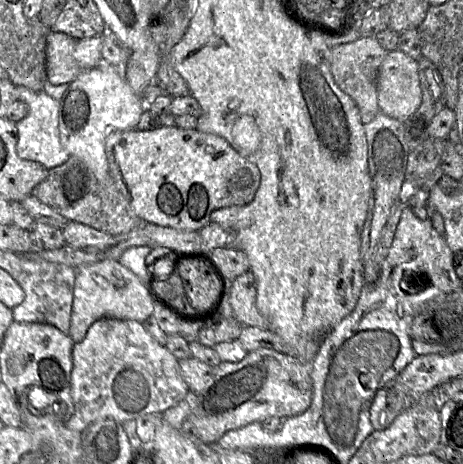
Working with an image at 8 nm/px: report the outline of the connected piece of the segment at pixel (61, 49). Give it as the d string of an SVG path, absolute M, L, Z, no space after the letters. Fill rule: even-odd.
M50 31L46 39L46 71L52 85L71 83L82 69L73 56L76 40L69 35Z

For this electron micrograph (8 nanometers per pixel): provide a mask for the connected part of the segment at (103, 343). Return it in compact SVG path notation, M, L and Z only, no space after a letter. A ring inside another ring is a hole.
M101 318L88 329L83 341L75 343L72 349L73 369L71 372L71 394L74 412L65 426L82 432L96 420L112 419L123 423L140 416L163 413L180 401L189 398L189 388L184 381L179 360L165 345L159 344L143 327L133 320Z

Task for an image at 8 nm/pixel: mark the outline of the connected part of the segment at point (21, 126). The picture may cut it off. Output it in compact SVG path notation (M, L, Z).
M17 86L17 97L29 107L26 117L16 123L18 129L16 151L18 156L22 159L41 163L49 170L60 166L70 157L60 142L60 100L52 98L45 91L32 91L24 86Z

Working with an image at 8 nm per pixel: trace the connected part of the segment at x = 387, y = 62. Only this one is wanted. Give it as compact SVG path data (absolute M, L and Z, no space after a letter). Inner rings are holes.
M400 50L387 52L378 71L380 112L405 121L422 100L417 61Z

